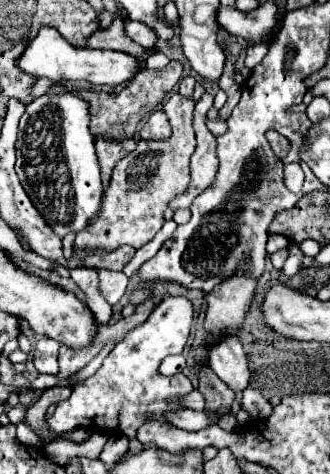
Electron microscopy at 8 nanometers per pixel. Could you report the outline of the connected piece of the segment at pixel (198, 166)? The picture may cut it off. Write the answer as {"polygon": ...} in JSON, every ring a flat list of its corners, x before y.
{"polygon":[[204,94,194,108,194,132,196,132,196,140,198,146,192,154,192,162,190,162,190,170,192,170,192,184,188,188,186,194,178,196,172,200,170,208,178,210,178,208,190,208,192,200,204,192,212,182,214,182,214,174,218,170,218,156,216,156,216,136,208,130,206,126,206,114,212,108,214,98,210,94]]}

